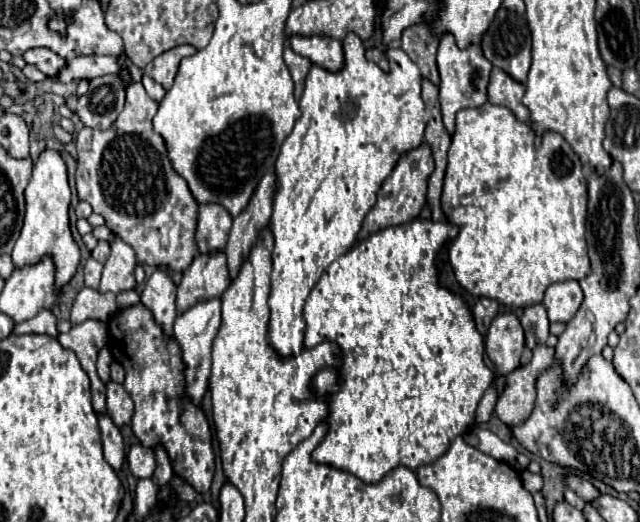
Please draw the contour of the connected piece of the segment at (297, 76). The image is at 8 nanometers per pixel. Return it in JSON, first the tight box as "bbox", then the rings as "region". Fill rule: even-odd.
{"bbox":[283,47,311,101],"region":[[[285,47],[285,53],[283,53],[283,59],[291,71],[291,77],[295,81],[295,99],[299,101],[301,99],[301,93],[303,93],[303,85],[305,85],[305,77],[307,77],[307,71],[311,69],[311,61],[303,55],[297,55],[291,47]]]}

